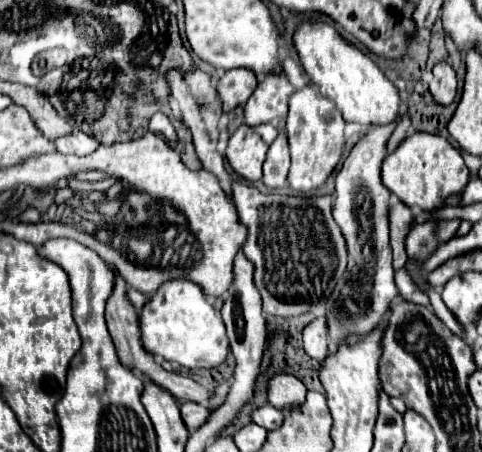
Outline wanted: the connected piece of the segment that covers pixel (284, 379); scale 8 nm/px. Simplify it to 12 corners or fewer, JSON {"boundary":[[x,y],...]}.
{"boundary":[[292,374],[268,382],[268,402],[282,410],[306,400],[306,386]]}

